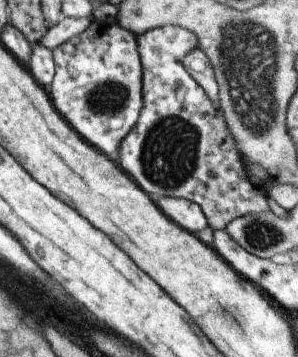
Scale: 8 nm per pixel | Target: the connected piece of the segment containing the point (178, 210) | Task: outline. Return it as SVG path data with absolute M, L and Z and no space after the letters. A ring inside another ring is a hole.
M159 196L152 199L155 206L167 218L192 235L208 226L202 210L190 200L173 196Z

